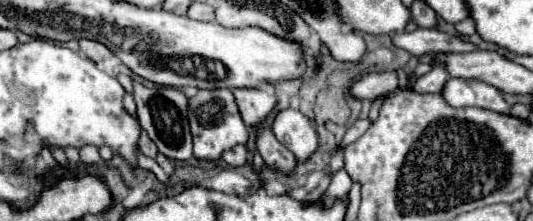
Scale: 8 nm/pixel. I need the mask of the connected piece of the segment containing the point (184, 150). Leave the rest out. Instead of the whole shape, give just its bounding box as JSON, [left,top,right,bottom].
[135,81,193,161]

